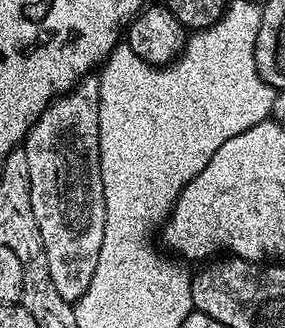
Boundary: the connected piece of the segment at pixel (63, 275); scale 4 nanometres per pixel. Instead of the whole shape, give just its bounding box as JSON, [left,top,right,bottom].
[22,77,106,304]

